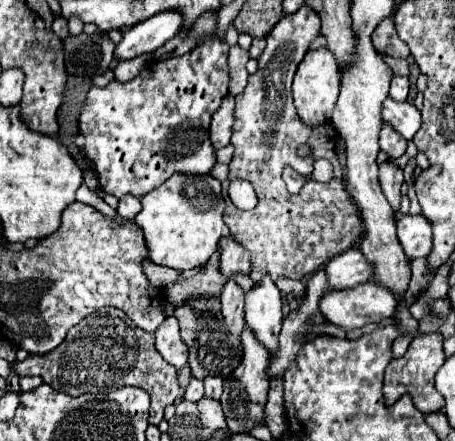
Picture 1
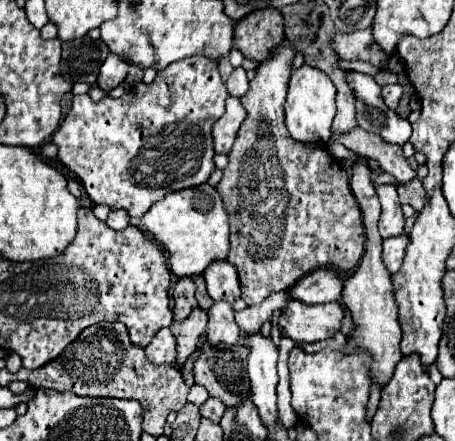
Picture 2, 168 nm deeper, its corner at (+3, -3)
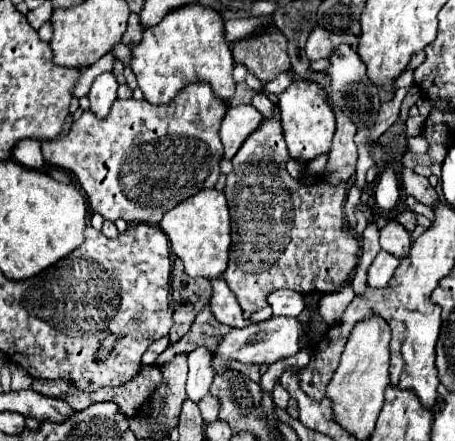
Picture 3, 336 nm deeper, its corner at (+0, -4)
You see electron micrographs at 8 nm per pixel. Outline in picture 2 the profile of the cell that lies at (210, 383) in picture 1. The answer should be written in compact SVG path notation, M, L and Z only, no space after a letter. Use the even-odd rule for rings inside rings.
M209 398L199 410L201 410L201 416L203 416L203 418L219 424L219 420L221 420L221 416L223 416L223 412L225 412L225 406L223 406L219 400Z

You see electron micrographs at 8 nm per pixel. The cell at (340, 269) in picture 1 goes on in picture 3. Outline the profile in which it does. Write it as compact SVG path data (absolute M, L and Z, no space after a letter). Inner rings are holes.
M278 289L268 297L274 315L298 317L306 309L306 295L292 289Z

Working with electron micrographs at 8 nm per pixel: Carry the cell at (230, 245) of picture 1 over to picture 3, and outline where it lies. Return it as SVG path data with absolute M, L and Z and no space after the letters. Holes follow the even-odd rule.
M222 277L212 279L212 297L210 297L210 309L214 317L230 327L246 327L250 321L244 319L240 311L240 303L236 301L232 289Z

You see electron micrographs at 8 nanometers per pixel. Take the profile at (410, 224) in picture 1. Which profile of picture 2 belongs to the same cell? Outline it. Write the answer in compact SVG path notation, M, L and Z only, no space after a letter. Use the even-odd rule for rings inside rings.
M407 234L399 236L399 238L389 238L383 242L383 252L381 252L381 260L385 264L385 268L395 274L401 268L403 256L405 256L405 248L407 248Z

